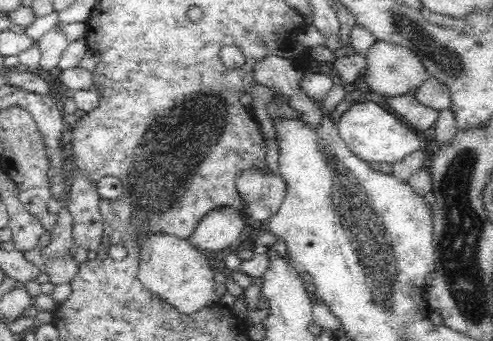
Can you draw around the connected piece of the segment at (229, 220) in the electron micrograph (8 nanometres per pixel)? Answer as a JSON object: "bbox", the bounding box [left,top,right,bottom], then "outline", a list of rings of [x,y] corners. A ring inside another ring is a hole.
{"bbox":[189,206,245,251],"outline":[[[222,206],[216,207],[214,210],[210,210],[200,220],[200,223],[196,226],[194,233],[189,237],[189,242],[199,251],[206,249],[206,251],[227,251],[234,249],[239,244],[243,243],[244,238],[244,223],[245,219],[243,214],[234,210],[233,207]]]}

